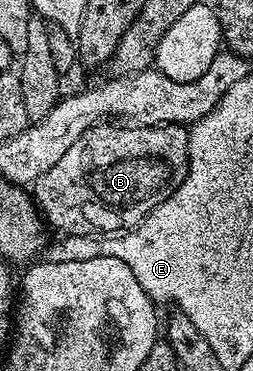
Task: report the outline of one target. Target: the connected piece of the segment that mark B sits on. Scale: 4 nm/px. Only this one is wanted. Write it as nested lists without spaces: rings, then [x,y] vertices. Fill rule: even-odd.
[[[107,120],[90,126],[80,138],[73,140],[73,144],[69,144],[69,148],[65,148],[65,156],[61,156],[61,160],[57,160],[57,164],[53,164],[53,168],[49,168],[39,175],[39,179],[33,184],[33,201],[40,215],[45,219],[46,225],[50,229],[52,226],[55,230],[63,230],[59,232],[64,235],[93,234],[96,236],[114,236],[120,232],[132,230],[133,227],[139,225],[151,213],[151,209],[161,201],[164,195],[178,186],[179,181],[187,174],[188,133],[188,127],[185,126],[132,126],[130,124],[112,124]]]

